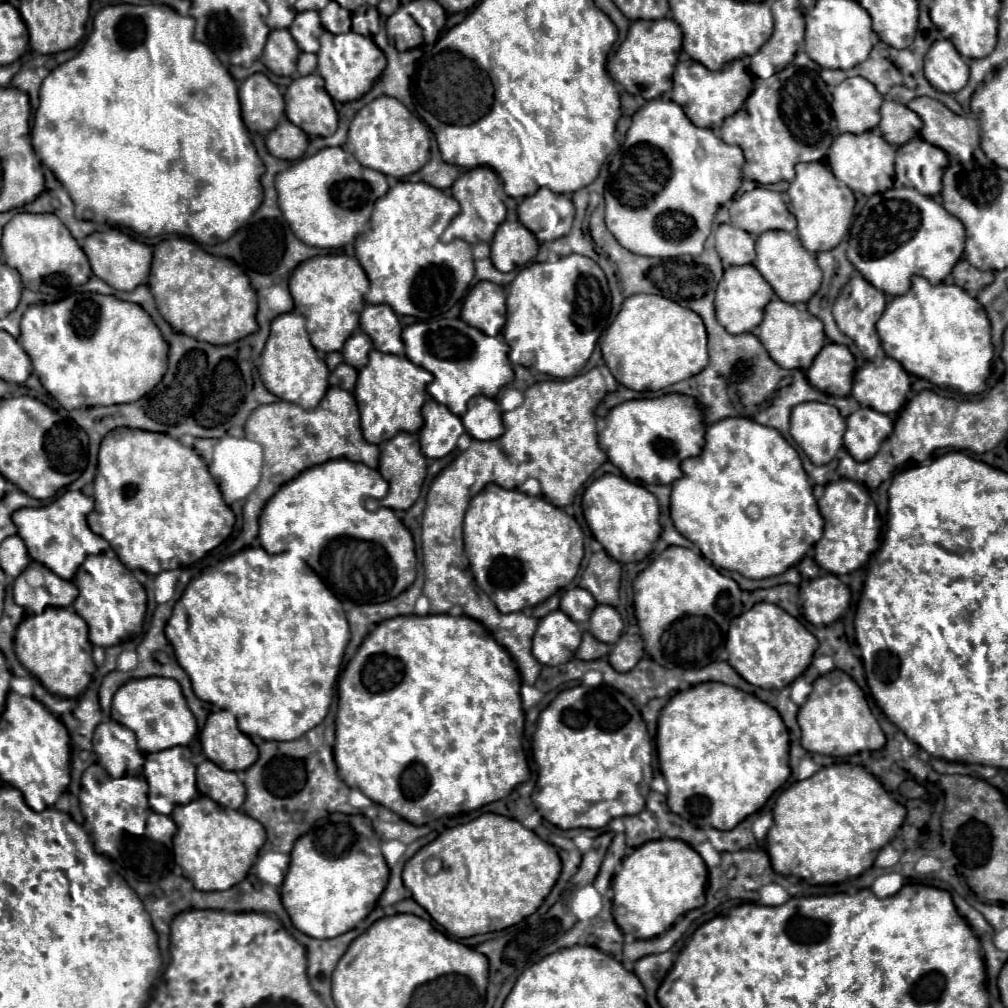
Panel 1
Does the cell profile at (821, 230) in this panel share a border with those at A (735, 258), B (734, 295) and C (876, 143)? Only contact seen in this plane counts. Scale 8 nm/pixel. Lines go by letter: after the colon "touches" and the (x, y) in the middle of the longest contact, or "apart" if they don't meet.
A: apart
B: apart
C: touches (836, 176)

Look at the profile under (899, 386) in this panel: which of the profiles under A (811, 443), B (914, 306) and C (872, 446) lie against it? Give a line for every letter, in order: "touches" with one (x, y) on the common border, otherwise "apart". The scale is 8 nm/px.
A: apart
B: touches (900, 364)
C: touches (876, 410)

